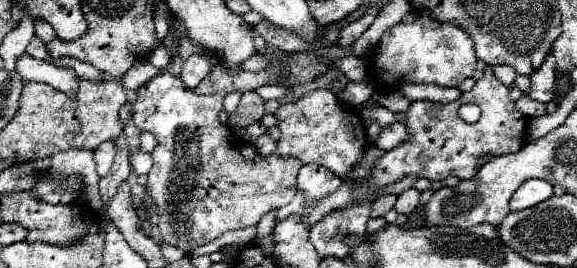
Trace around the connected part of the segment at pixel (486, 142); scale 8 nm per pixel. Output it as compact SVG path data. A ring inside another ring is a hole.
M486 66L484 76L474 84L470 92L464 92L450 104L436 104L428 100L416 100L406 112L406 128L410 138L394 150L384 152L374 164L372 172L364 178L370 192L378 192L406 176L444 180L448 176L474 178L478 172L478 160L504 156L518 152L526 142L526 116L514 108L514 100L508 96L510 88L494 76L494 68ZM466 102L474 102L482 108L482 116L476 124L468 124L458 116L458 108Z

